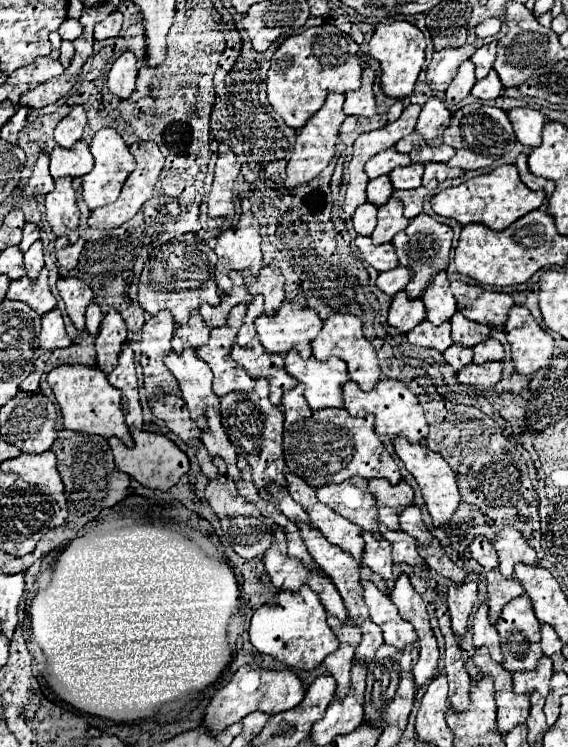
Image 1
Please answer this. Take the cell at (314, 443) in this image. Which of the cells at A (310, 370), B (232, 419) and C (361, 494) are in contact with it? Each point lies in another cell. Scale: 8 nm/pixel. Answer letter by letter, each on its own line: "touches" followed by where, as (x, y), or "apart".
A: touches (312, 408)
B: touches (282, 439)
C: touches (342, 481)

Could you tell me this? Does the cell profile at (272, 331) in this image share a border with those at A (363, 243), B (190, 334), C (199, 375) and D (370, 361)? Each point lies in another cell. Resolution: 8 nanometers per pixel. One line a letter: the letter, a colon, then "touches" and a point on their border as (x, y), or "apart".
A: apart
B: apart
C: apart
D: touches (314, 338)

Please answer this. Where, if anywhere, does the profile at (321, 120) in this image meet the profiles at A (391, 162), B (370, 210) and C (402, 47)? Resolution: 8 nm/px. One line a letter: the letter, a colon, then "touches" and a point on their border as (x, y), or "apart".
A: apart
B: apart
C: apart

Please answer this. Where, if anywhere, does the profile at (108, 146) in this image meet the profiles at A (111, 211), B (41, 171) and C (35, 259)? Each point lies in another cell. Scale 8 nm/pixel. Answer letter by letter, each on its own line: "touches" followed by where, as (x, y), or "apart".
A: touches (124, 181)
B: apart
C: apart

